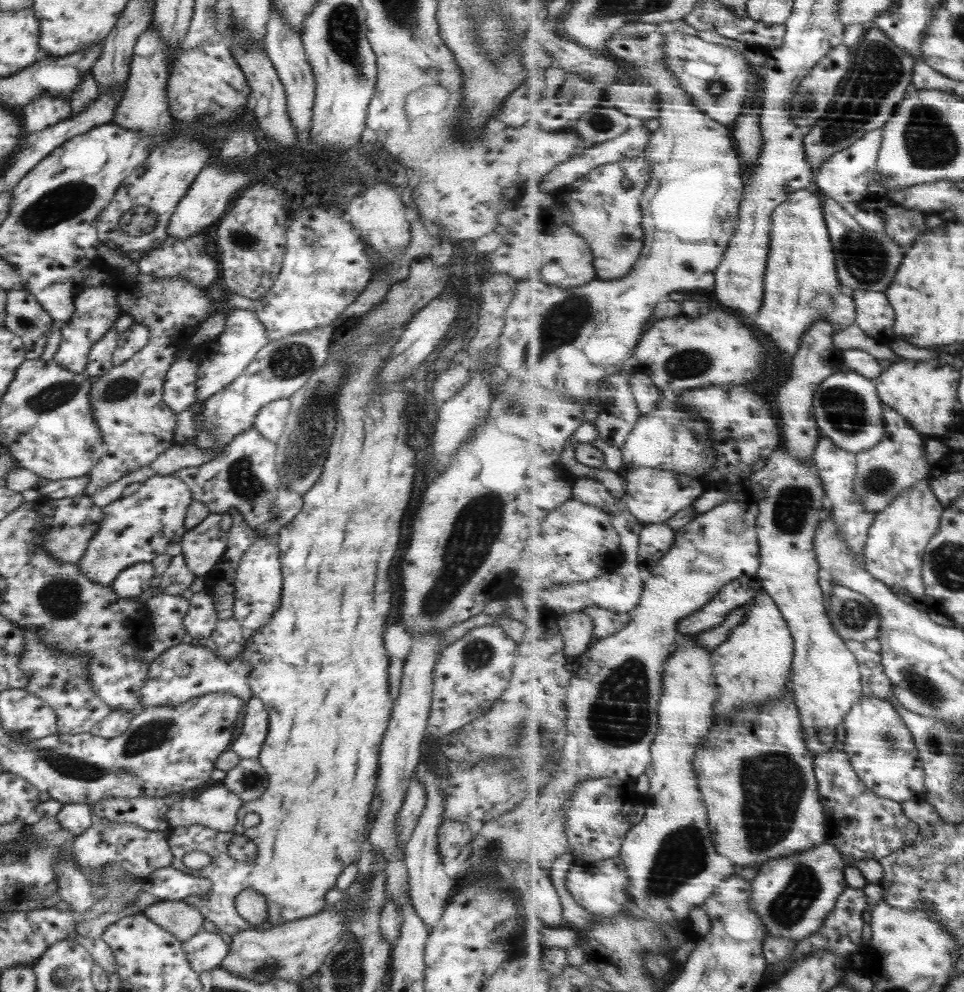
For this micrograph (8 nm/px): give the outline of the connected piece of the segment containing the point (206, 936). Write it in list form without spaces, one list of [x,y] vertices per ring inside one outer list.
[[[202,928],[191,939],[181,941],[190,968],[196,973],[210,972],[220,968],[222,959],[226,958],[229,946],[220,934]]]

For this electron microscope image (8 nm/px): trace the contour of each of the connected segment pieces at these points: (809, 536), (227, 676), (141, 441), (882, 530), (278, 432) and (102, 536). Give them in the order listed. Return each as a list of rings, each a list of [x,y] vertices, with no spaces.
[[[787,448],[778,449],[770,458],[769,463],[766,464],[761,471],[754,473],[749,479],[748,482],[752,485],[754,489],[754,495],[758,499],[759,507],[762,508],[762,514],[758,517],[758,532],[759,539],[761,540],[761,570],[759,571],[759,577],[764,583],[764,589],[770,593],[770,596],[774,597],[774,600],[778,603],[778,606],[781,608],[783,615],[786,617],[786,620],[789,621],[790,628],[792,629],[797,655],[795,656],[795,663],[792,672],[792,689],[796,694],[798,708],[800,708],[800,713],[802,714],[802,723],[804,723],[804,729],[806,729],[806,744],[810,746],[810,751],[816,753],[816,756],[822,753],[830,753],[835,749],[836,744],[836,734],[838,734],[838,726],[844,724],[846,718],[851,714],[856,703],[858,703],[862,698],[862,671],[861,663],[857,660],[857,654],[850,650],[847,641],[840,636],[840,633],[837,631],[837,628],[834,628],[832,624],[832,619],[828,616],[826,609],[826,599],[824,599],[824,590],[820,586],[820,576],[824,573],[824,570],[821,568],[821,564],[818,560],[817,549],[815,548],[815,540],[817,537],[817,532],[820,526],[820,523],[828,516],[826,508],[829,507],[829,501],[827,496],[827,491],[823,483],[822,475],[820,474],[820,468],[817,467],[815,463],[815,457],[807,458],[807,460],[801,460],[799,456],[792,454],[787,450]]]
[[[180,643],[151,660],[140,701],[144,707],[178,706],[198,696],[228,693],[248,702],[253,697],[247,681],[250,671],[251,666],[238,657],[225,659],[203,644]]]
[[[137,273],[133,280],[137,284],[137,288],[133,290],[124,288],[122,293],[117,293],[117,301],[122,313],[129,314],[136,322],[142,323],[148,328],[150,339],[147,347],[136,352],[136,355],[132,355],[125,363],[118,366],[112,365],[109,371],[95,377],[89,388],[89,403],[93,408],[93,417],[99,426],[103,444],[100,460],[87,474],[90,484],[83,494],[89,497],[96,491],[120,480],[123,476],[128,476],[143,466],[149,466],[163,452],[176,444],[177,413],[170,410],[170,407],[163,401],[164,379],[176,355],[189,346],[196,326],[209,318],[211,302],[207,299],[206,289],[192,286],[182,277],[154,278]]]
[[[930,477],[900,495],[890,508],[880,511],[870,529],[866,545],[866,564],[878,580],[883,580],[908,604],[927,603],[924,576],[925,552],[941,529],[946,506],[932,489]]]
[[[287,398],[265,404],[258,411],[253,427],[264,438],[276,443],[282,436],[290,405],[290,401]]]
[[[174,474],[147,478],[139,492],[122,496],[101,508],[102,520],[77,562],[79,571],[96,584],[111,586],[127,566],[148,563],[164,554],[170,544],[180,543],[181,536],[187,531],[184,517],[192,501],[192,493]]]

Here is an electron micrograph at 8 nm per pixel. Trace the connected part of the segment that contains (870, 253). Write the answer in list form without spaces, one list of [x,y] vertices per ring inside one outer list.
[[[814,180],[811,188],[815,189],[815,194],[821,196],[826,205],[826,221],[833,240],[834,252],[837,254],[838,276],[844,288],[852,296],[858,289],[878,292],[890,289],[898,277],[908,249],[902,248],[887,230],[866,230],[840,202],[818,186],[817,180]]]

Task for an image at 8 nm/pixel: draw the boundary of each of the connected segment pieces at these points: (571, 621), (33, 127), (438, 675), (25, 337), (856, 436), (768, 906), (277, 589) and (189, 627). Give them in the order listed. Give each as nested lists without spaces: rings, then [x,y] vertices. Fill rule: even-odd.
[[[576,611],[560,614],[559,627],[565,636],[565,653],[568,657],[581,657],[597,641],[594,636],[595,620],[589,612]]]
[[[41,96],[29,102],[20,110],[21,124],[24,134],[32,134],[44,130],[71,114],[69,98],[50,98]]]
[[[498,625],[472,628],[462,638],[444,647],[432,675],[434,692],[428,718],[429,738],[452,734],[489,712],[510,686],[517,652],[517,643]]]
[[[10,289],[5,305],[7,315],[2,325],[22,340],[26,359],[34,360],[40,357],[46,347],[48,332],[54,324],[53,318],[26,289]]]
[[[843,368],[818,389],[815,408],[821,432],[847,451],[856,454],[881,444],[886,436],[885,410],[877,381],[861,372]]]
[[[829,840],[808,852],[789,856],[784,860],[776,858],[761,866],[757,877],[753,880],[753,897],[750,903],[767,926],[768,936],[782,936],[803,941],[820,932],[837,907],[841,894],[848,888],[846,883],[848,866],[845,856]]]
[[[278,535],[259,536],[242,555],[235,572],[233,617],[240,623],[245,641],[272,618],[281,603],[283,574],[278,541]]]
[[[204,588],[193,593],[188,601],[190,608],[183,618],[186,632],[192,638],[208,638],[219,621],[209,589]]]

